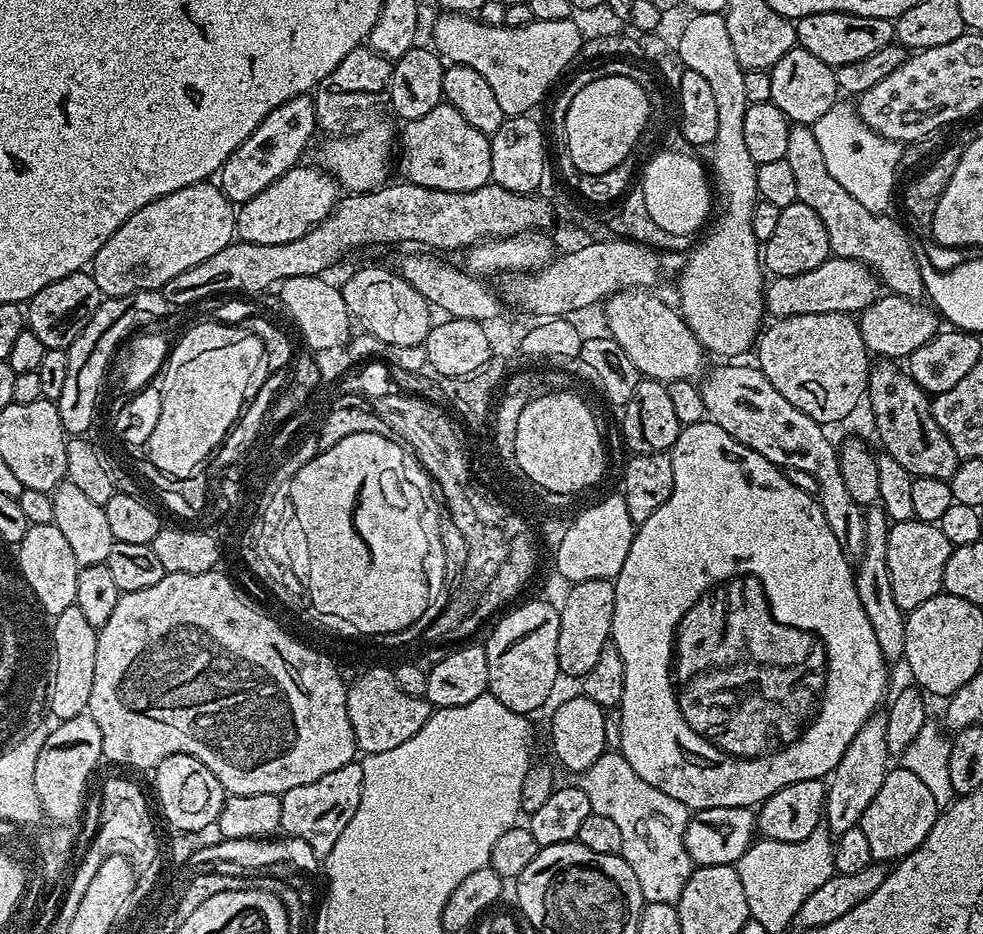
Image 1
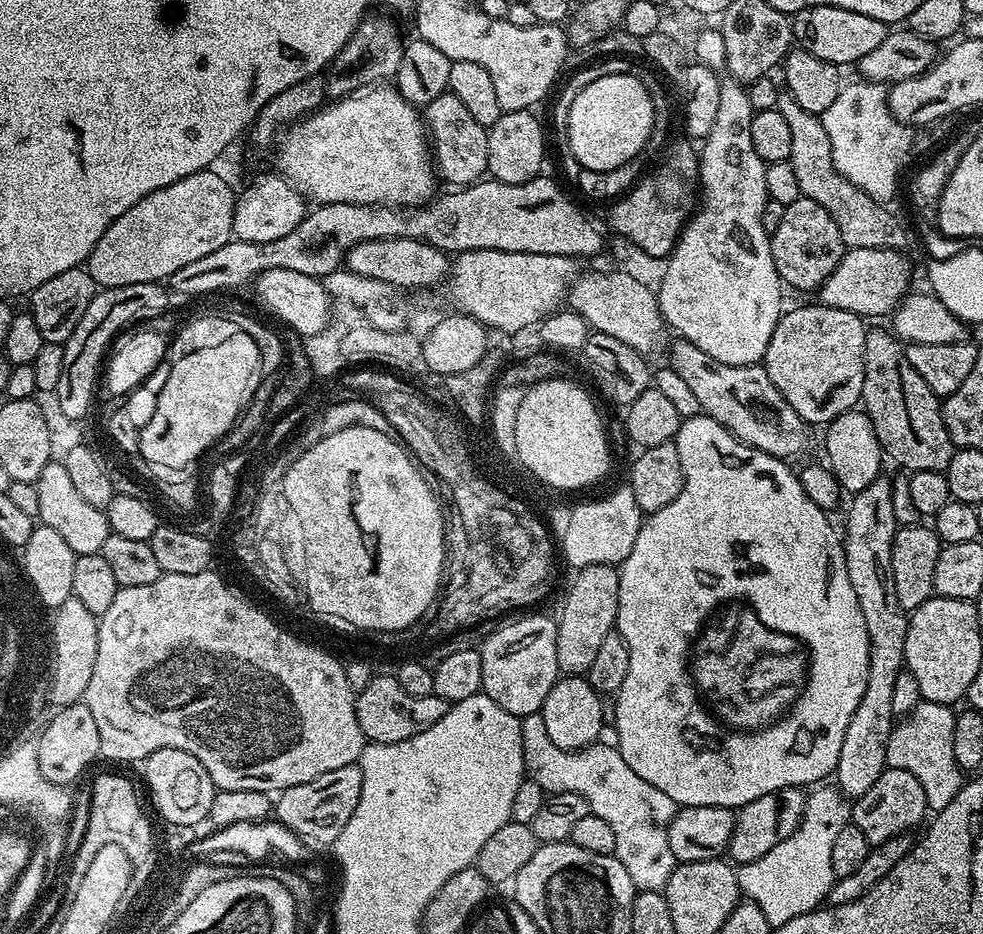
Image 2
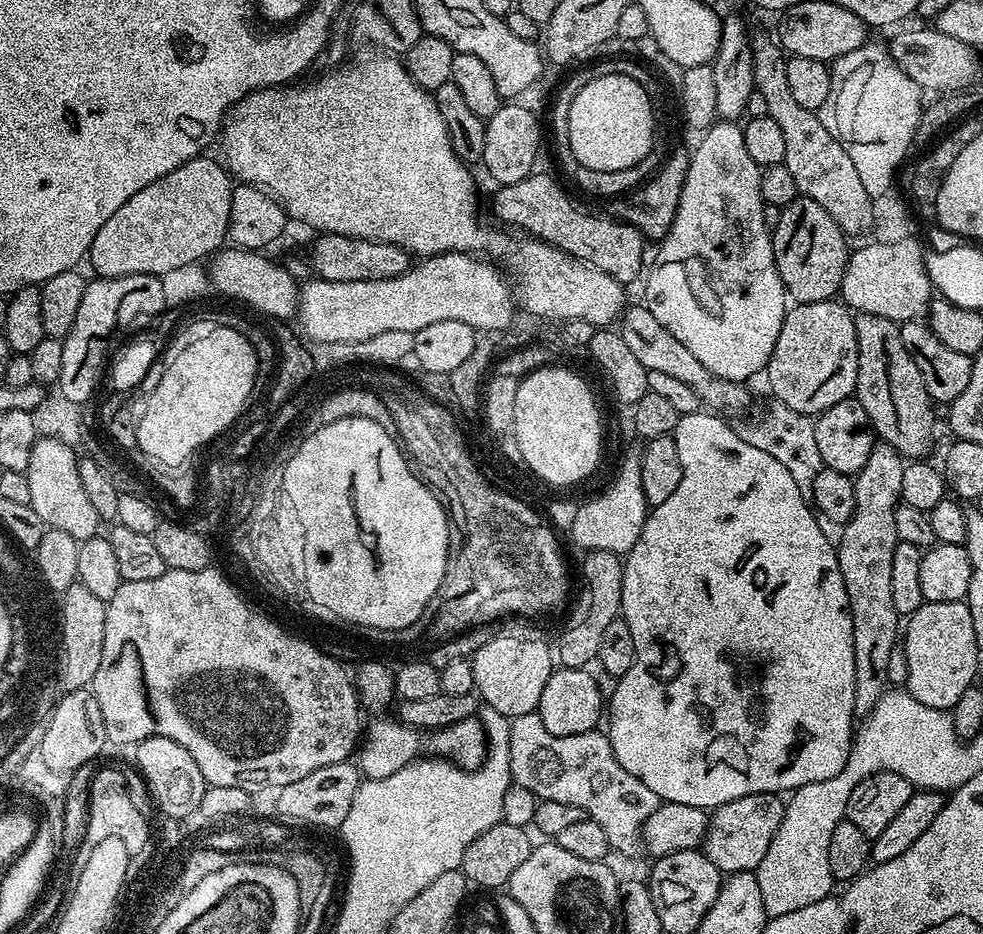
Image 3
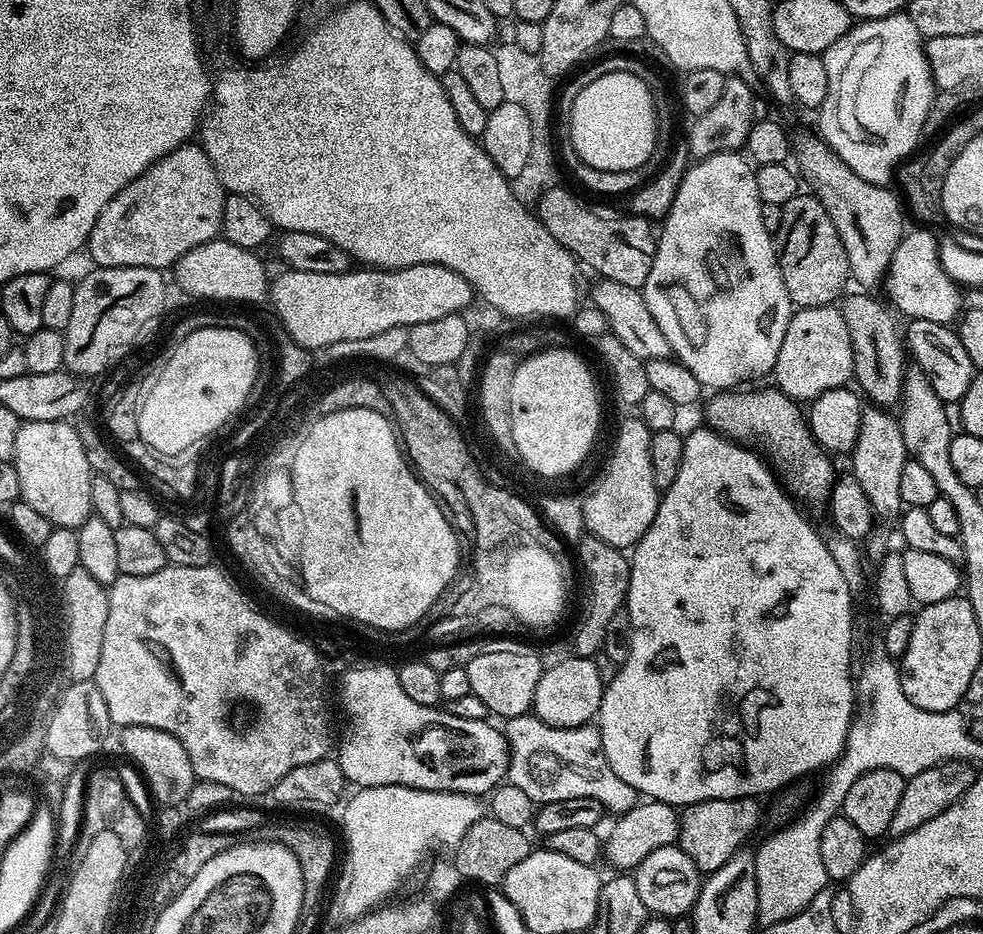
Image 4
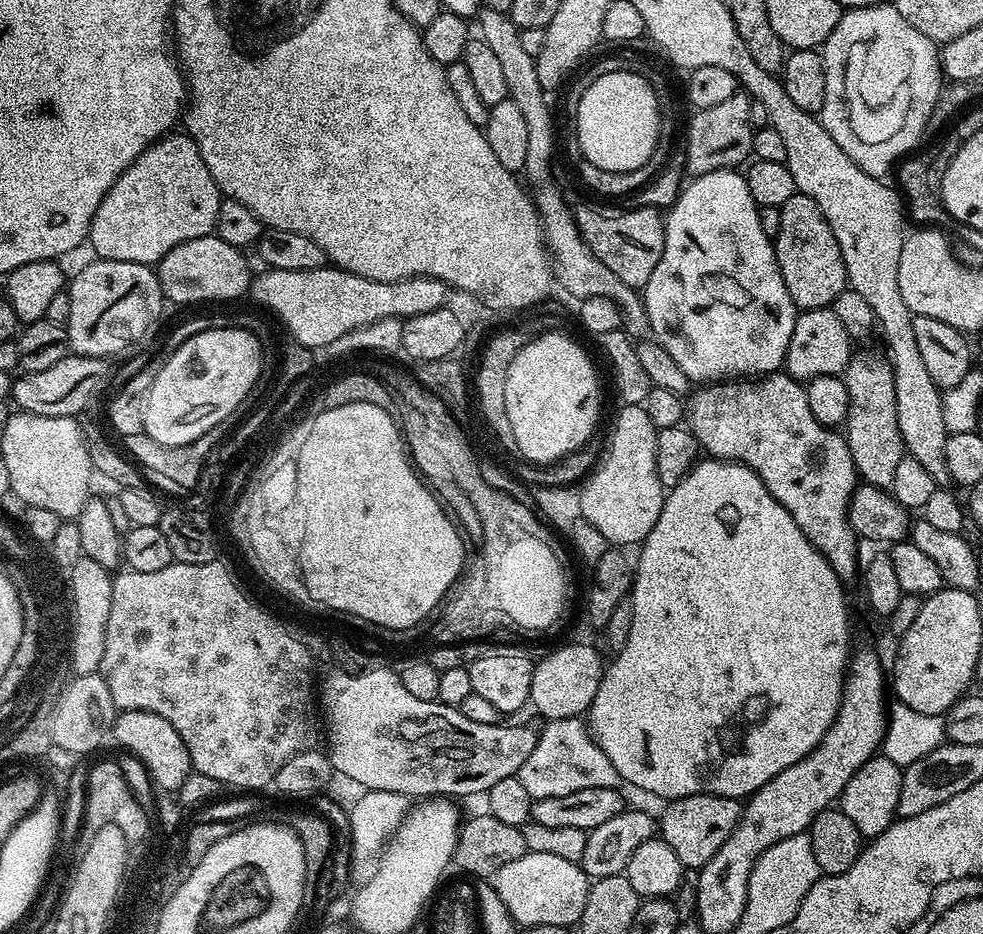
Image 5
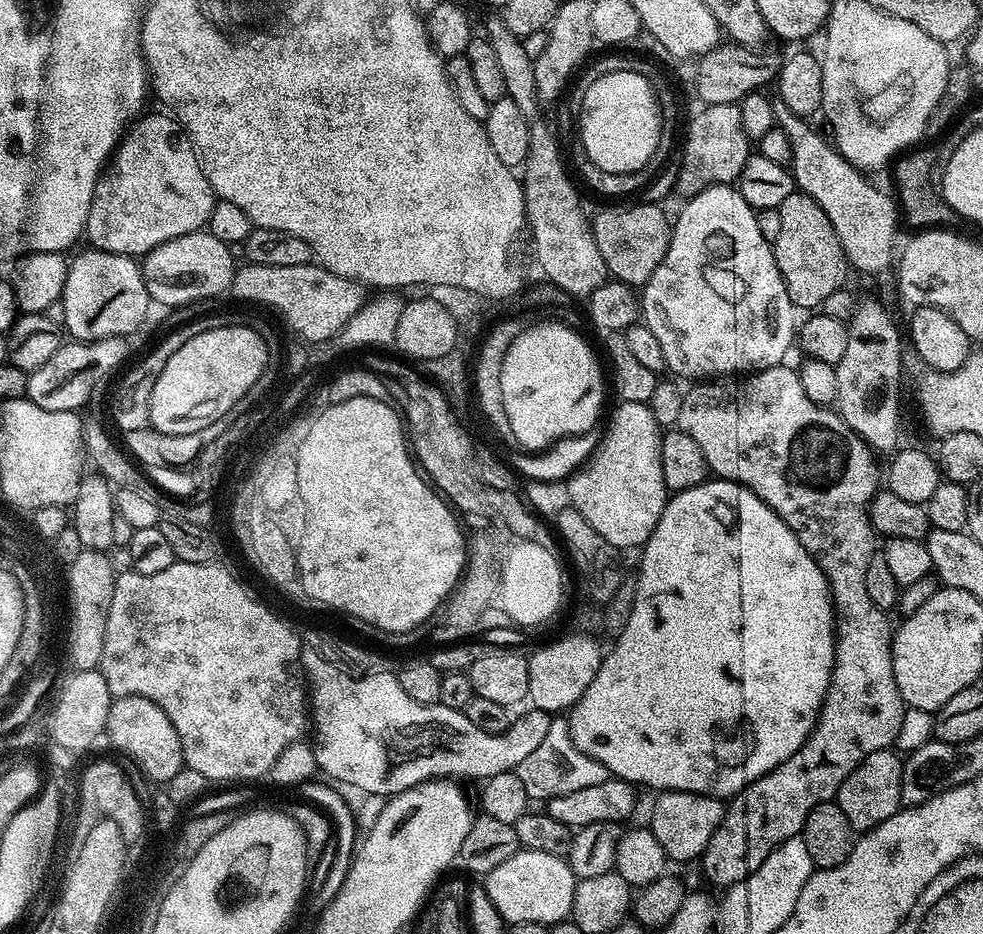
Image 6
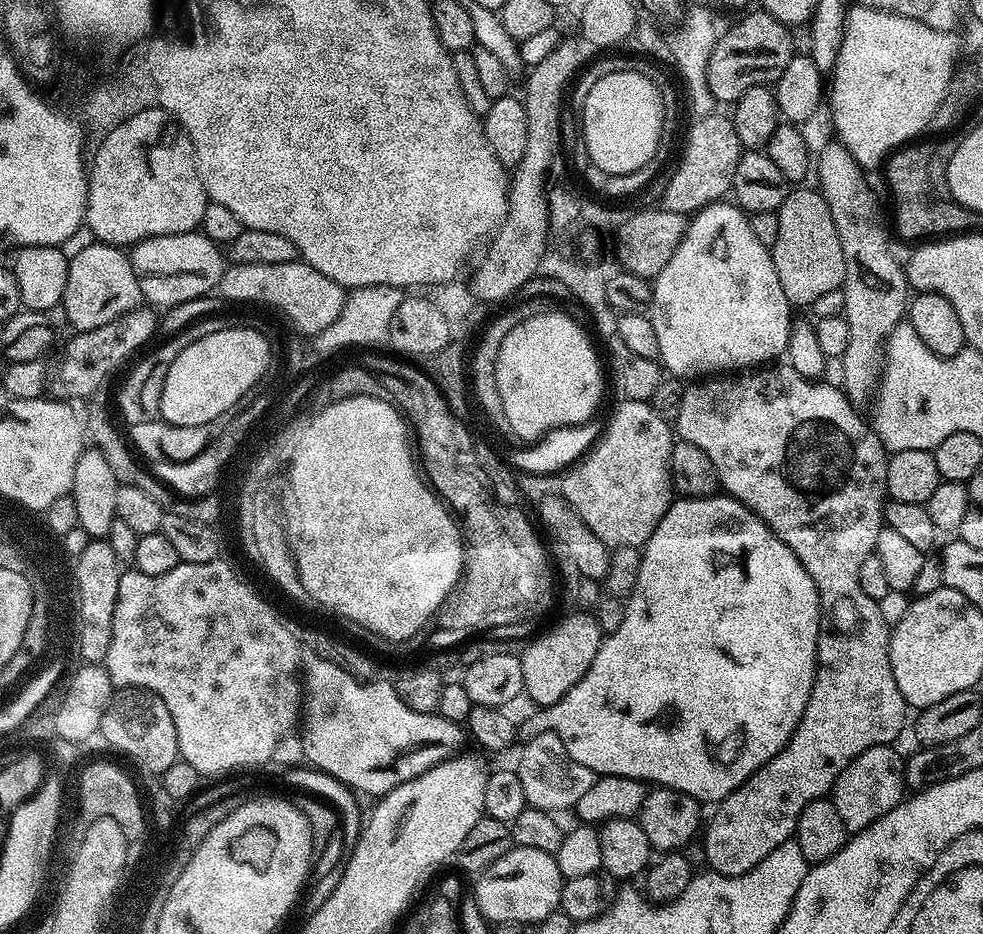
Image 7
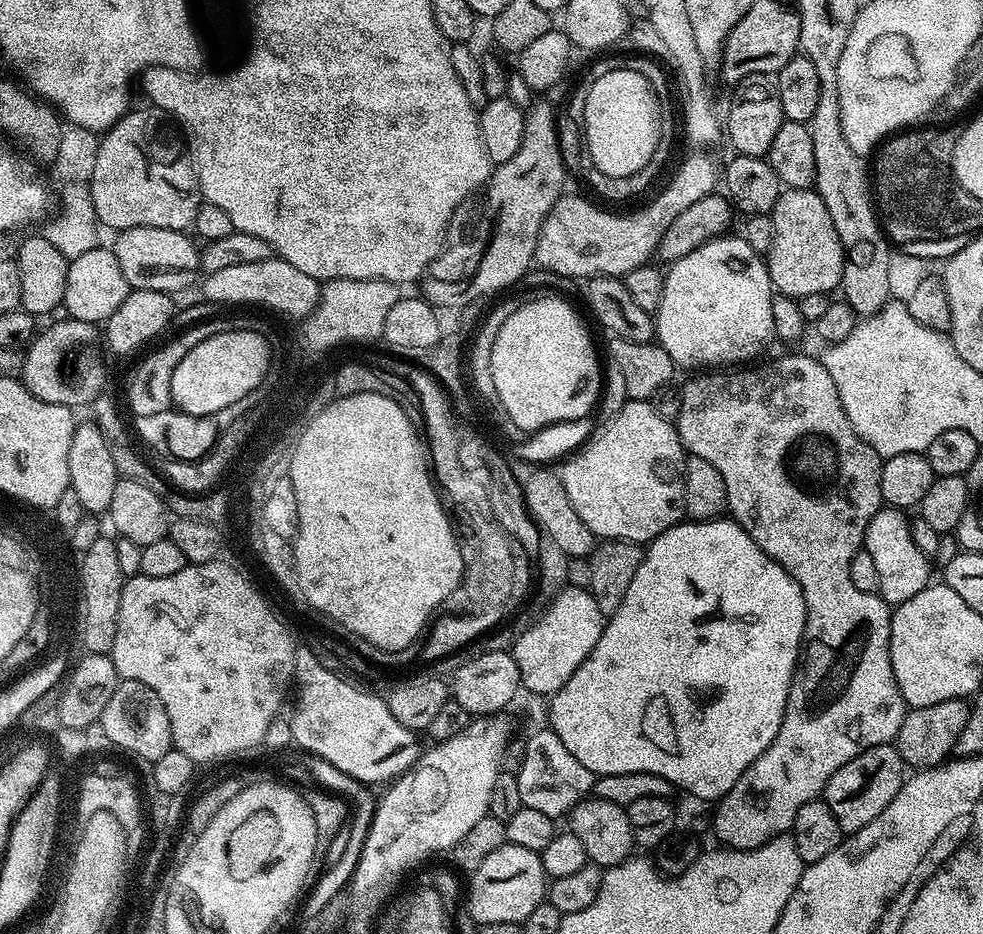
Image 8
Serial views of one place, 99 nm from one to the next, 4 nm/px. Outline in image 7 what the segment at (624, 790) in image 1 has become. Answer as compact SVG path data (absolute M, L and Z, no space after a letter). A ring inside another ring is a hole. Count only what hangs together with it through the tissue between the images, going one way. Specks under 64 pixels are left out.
M550 730L538 732L523 741L524 749L520 752L520 761L514 764L518 778L522 778L522 791L526 794L529 808L546 810L553 814L561 814L575 809L578 798L594 786L597 773L592 772L582 762L574 762L570 754L566 754L566 746L562 746L562 738L558 738Z

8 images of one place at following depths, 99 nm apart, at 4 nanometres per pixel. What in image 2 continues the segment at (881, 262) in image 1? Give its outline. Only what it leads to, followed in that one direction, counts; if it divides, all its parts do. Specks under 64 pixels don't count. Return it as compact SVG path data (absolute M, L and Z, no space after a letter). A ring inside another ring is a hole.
M781 94L774 101L777 112L786 118L790 129L790 154L788 164L798 177L800 195L818 202L834 218L834 226L838 226L838 234L842 234L845 249L849 248L896 248L899 245L900 232L887 212L885 205L879 200L872 200L864 195L861 188L855 188L834 166L832 147L826 134L824 121L810 110L802 110L798 102L787 94Z

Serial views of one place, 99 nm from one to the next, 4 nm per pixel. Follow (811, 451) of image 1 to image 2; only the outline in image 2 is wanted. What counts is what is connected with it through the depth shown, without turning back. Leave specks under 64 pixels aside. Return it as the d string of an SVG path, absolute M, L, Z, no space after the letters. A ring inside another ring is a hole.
M676 338L673 341L668 348L667 363L689 384L703 415L717 420L743 444L771 456L789 458L807 450L809 425L792 409L790 402L782 398L763 366L730 366L710 358L710 354L698 350L689 340Z

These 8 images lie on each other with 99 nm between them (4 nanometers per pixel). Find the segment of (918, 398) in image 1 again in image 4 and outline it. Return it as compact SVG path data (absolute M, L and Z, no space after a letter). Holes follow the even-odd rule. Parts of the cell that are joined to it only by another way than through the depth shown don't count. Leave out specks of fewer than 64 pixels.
M856 291L860 292L854 293L853 296L845 295L838 304L852 343L852 353L856 363L854 380L855 383L860 383L859 391L865 397L868 395L873 405L888 410L899 405L900 397L904 394L906 364L903 360L904 356L906 360L906 348L902 343L902 332L901 329L900 332L896 329L893 313L883 299L875 300L867 291Z

